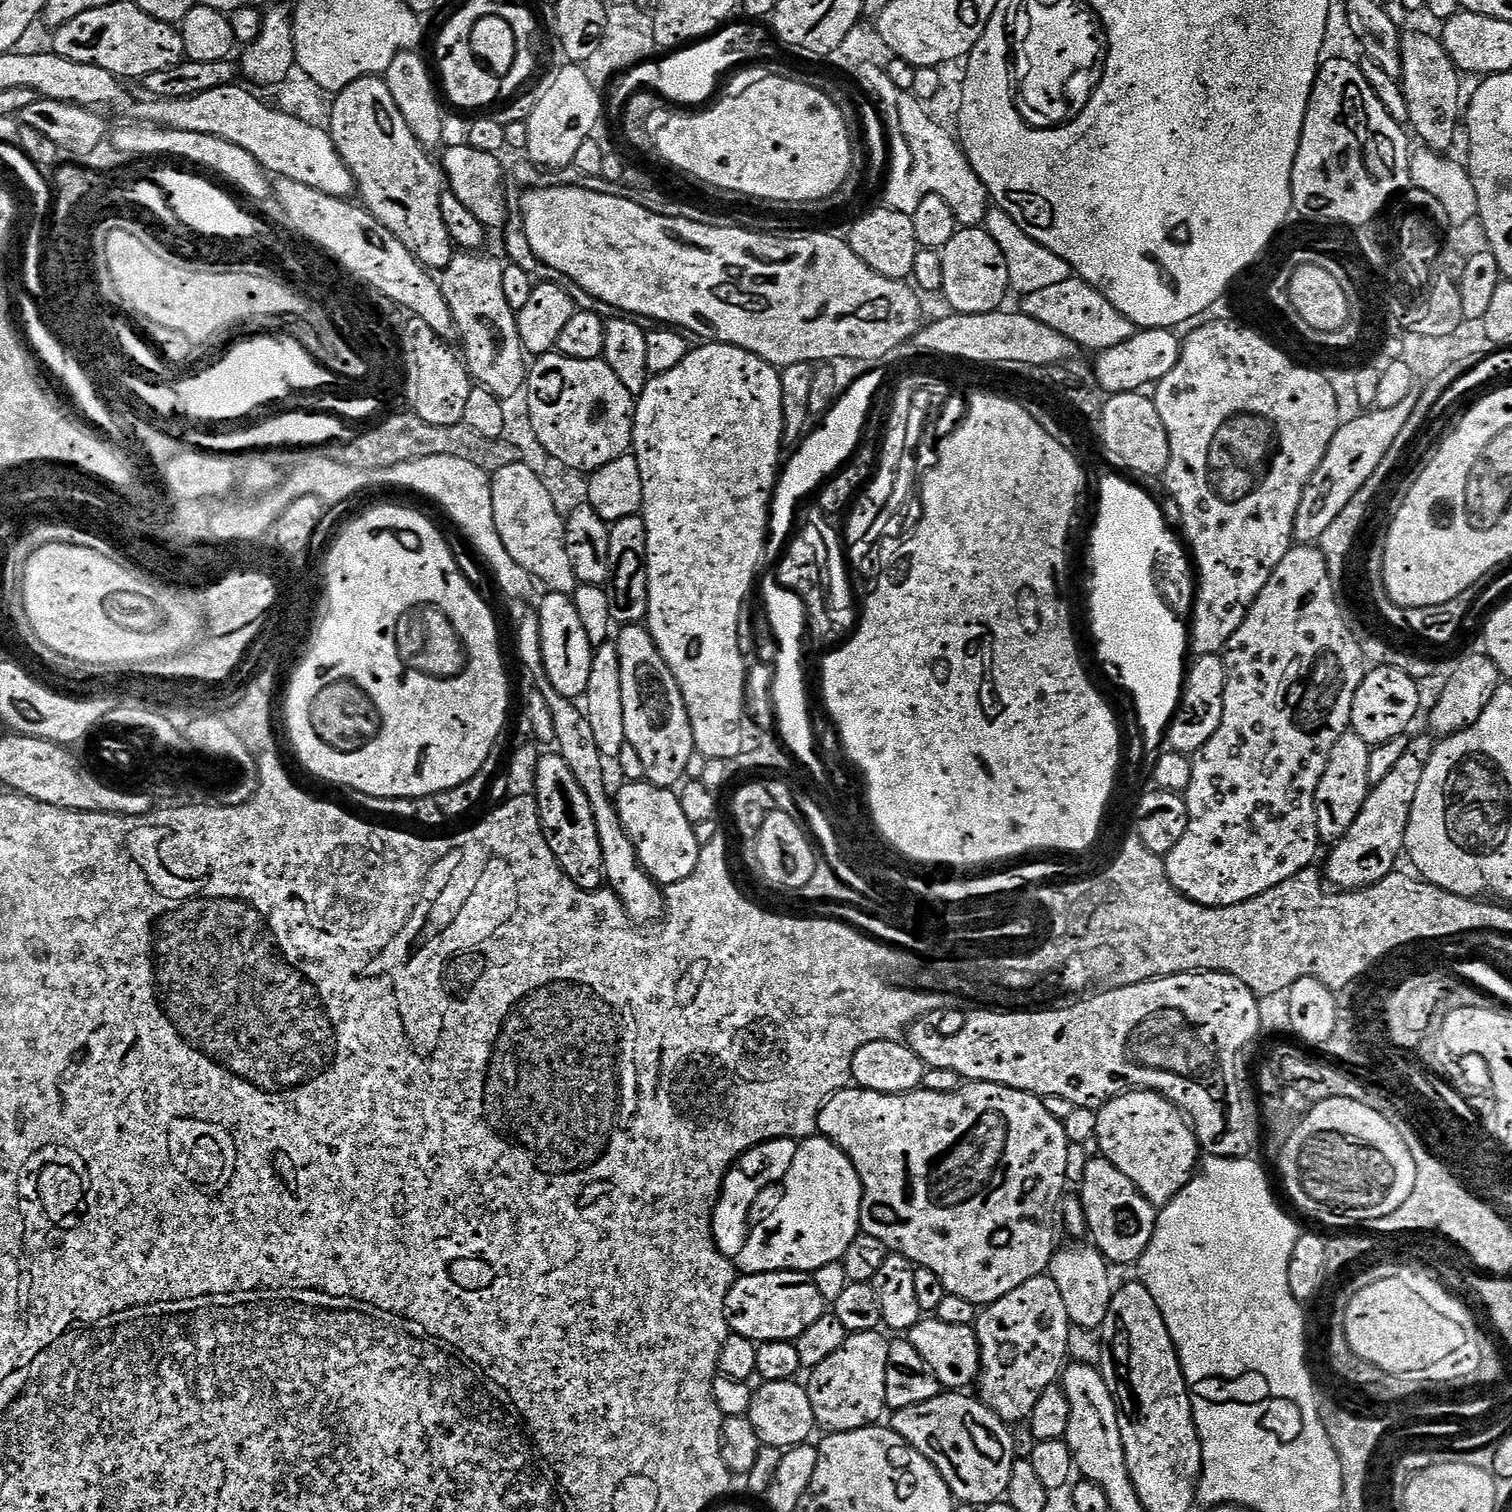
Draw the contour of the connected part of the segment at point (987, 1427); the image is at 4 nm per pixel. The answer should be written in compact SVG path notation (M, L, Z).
M976 1398L948 1404L937 1412L928 1411L932 1410L921 1411L924 1412L921 1416L912 1416L905 1422L902 1429L905 1444L918 1450L940 1471L940 1477L961 1505L1001 1503L1003 1496L1013 1491L1018 1476L1013 1429Z

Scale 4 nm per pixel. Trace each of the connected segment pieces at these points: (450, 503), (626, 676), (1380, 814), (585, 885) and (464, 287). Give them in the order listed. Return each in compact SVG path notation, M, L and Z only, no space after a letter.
M424 456L396 468L387 469L386 476L392 484L409 488L420 496L429 496L436 504L448 511L448 516L464 531L464 536L476 547L476 552L488 563L496 584L512 600L528 600L532 596L532 576L502 546L498 538L498 526L494 526L494 498L490 476L474 464L456 456Z
M638 624L621 627L616 650L620 661L622 708L626 718L628 747L638 750L647 783L652 783L649 785L653 789L675 789L675 784L680 786L685 783L684 775L692 764L692 756L697 755L682 690L674 674L670 674L670 666L666 666L647 627Z
M1398 766L1385 780L1375 785L1374 791L1360 812L1357 826L1328 856L1329 885L1340 890L1368 890L1393 875L1396 859L1406 848L1408 825L1418 804L1418 780Z
M559 753L541 755L536 771L535 793L544 837L558 858L563 872L583 892L596 894L603 891L602 888L605 888L607 883L605 856L602 854L593 807L590 806L590 800L575 778L574 772Z
M461 251L453 255L451 266L443 271L438 283L456 323L455 335L460 336L464 346L462 359L468 365L468 375L497 399L509 402L525 391L530 364L524 361L526 353L520 337L518 313L506 300L505 265L500 265L492 256L480 255L484 254Z

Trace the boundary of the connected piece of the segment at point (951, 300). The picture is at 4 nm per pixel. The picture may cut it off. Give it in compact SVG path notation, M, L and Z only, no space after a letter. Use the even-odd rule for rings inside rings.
M964 226L956 231L954 238L946 242L944 248L939 249L942 258L942 280L944 282L943 299L948 299L948 304L953 313L962 316L974 314L990 314L1001 311L1005 307L1004 299L1010 296L1008 283L1010 274L1006 270L1006 258L1002 258L1002 250L998 250L998 242L990 238L988 229L983 226Z

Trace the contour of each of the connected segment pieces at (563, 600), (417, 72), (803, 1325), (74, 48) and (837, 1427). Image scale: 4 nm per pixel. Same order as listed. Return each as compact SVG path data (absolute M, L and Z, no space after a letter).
M563 592L548 594L538 609L538 615L542 634L544 669L548 674L547 683L566 699L573 702L579 701L588 690L594 653L590 646L590 638L586 638L586 629L582 627L582 618L578 618L573 597Z
M416 50L401 52L400 56L394 58L387 68L384 81L391 92L391 97L394 98L394 102L397 102L403 118L420 143L426 146L441 143L441 147L444 148L453 148L467 143L469 125L464 122L462 124L448 111L443 110L436 82L435 88L430 72L420 54Z
M816 1282L810 1284L768 1284L757 1292L748 1292L730 1308L730 1328L743 1340L750 1340L757 1346L768 1344L791 1344L799 1342L824 1316L826 1301Z
M114 2L110 6L100 6L94 10L88 10L61 25L57 30L56 37L52 40L51 51L57 56L66 58L70 62L98 66L110 74L123 78L125 81L147 78L150 74L164 72L168 68L181 63L186 56L186 45L183 35L173 25L163 24L150 14L146 14L134 2L120 4Z
M887 1343L885 1345L864 1344L861 1348L854 1348L839 1361L841 1364L829 1374L828 1381L820 1388L820 1393L815 1393L816 1423L821 1429L829 1428L832 1432L861 1431L860 1433L863 1433L868 1430L863 1430L863 1428L878 1423L883 1418L884 1411L889 1411L889 1345Z

